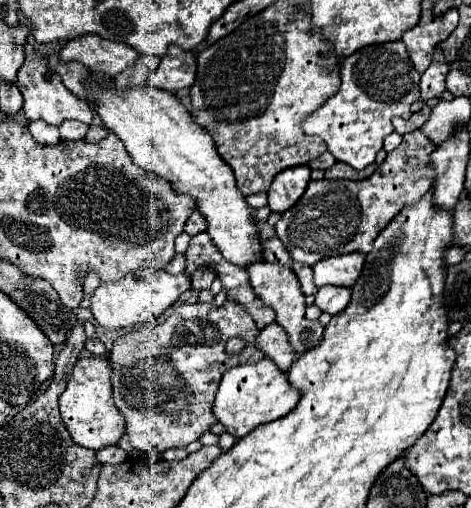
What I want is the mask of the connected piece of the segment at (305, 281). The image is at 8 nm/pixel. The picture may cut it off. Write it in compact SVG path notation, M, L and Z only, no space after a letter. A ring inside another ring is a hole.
M294 262L292 264L292 270L302 286L302 292L308 296L308 294L316 294L316 286L314 286L314 280L312 280L312 268L306 266L306 264L300 264L300 262Z

